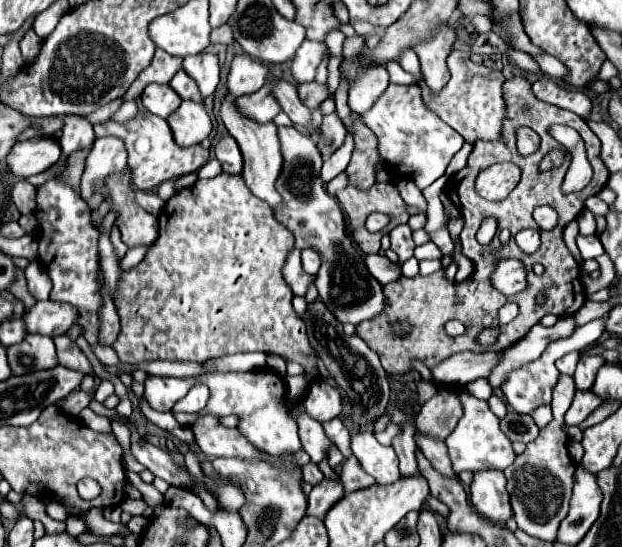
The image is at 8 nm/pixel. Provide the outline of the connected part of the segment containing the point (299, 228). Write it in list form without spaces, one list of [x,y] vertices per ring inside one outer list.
[[[281,128],[279,140],[281,152],[285,156],[285,176],[281,176],[277,190],[285,198],[285,208],[275,212],[275,218],[293,232],[295,246],[313,248],[319,252],[323,264],[315,276],[315,286],[319,290],[321,302],[341,324],[349,322],[357,326],[363,320],[379,316],[387,302],[383,286],[373,280],[373,276],[369,276],[369,270],[363,264],[363,252],[345,232],[345,220],[337,200],[325,192],[325,184],[319,176],[323,160],[315,142],[297,128]]]

